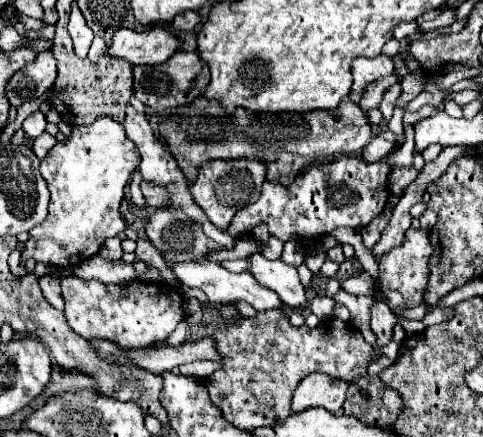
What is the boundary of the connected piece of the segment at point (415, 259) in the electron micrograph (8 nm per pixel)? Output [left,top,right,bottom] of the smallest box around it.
[377,227,431,309]

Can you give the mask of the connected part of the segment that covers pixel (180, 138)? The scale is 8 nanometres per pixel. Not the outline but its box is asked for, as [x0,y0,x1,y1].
[161,97,374,185]

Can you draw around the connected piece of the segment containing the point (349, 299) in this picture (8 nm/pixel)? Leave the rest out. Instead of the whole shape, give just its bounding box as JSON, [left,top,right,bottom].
[333,289,375,345]

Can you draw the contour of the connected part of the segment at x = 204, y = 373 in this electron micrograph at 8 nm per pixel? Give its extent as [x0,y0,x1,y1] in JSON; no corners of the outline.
[177,361,223,379]

